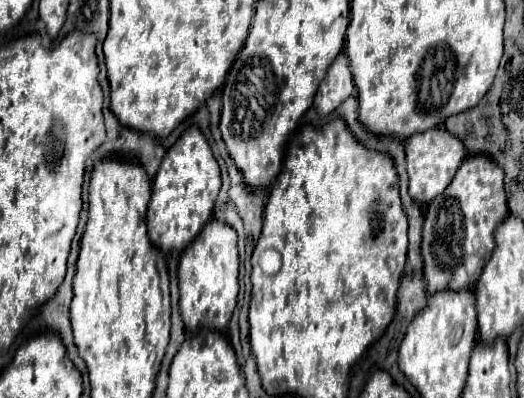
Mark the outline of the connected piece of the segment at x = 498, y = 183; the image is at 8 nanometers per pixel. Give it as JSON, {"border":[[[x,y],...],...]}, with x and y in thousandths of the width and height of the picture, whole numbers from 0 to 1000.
{"border":[[[908,387],[893,392],[874,422],[859,467],[836,487],[813,528],[813,558],[805,583],[805,643],[809,643],[809,698],[817,709],[817,739],[836,729],[905,729],[905,714],[943,628],[943,578],[969,543],[966,482],[962,482],[962,432],[931,392]]]}

